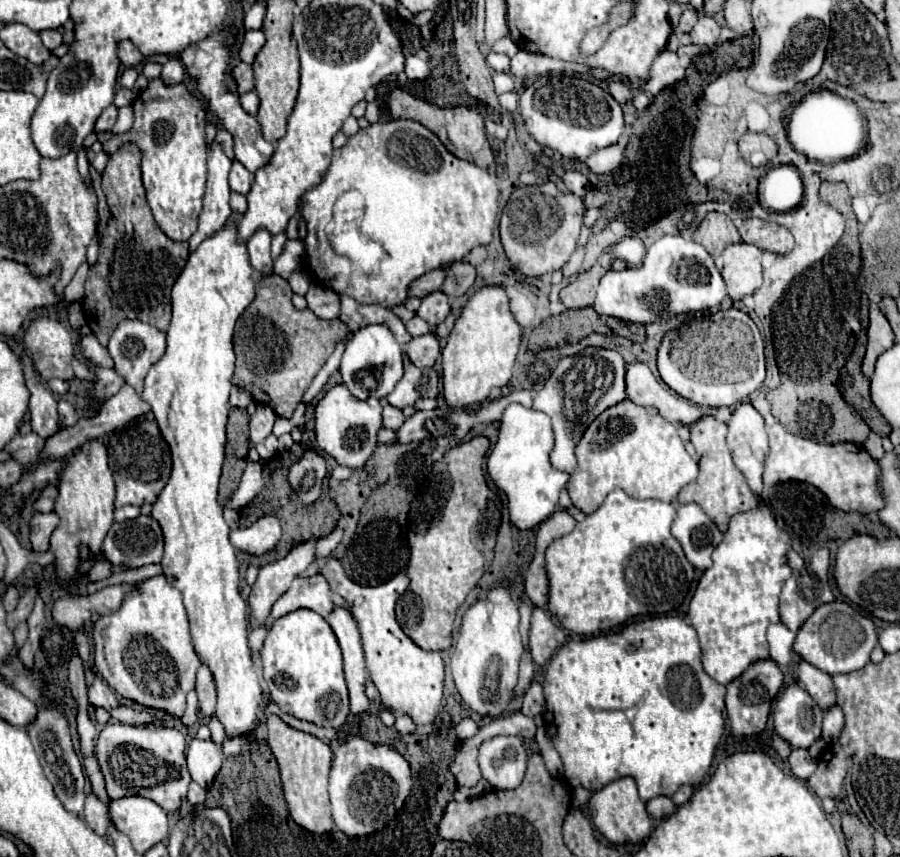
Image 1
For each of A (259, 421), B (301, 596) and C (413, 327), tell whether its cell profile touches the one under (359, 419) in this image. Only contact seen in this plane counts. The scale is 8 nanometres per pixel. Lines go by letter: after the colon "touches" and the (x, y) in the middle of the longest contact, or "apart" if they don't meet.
A: apart
B: apart
C: apart

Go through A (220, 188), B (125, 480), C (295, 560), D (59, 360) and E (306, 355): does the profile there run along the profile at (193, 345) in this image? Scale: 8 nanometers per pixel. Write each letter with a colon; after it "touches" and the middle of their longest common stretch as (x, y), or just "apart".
A: touches (212, 234)
B: touches (170, 455)
C: touches (248, 608)
D: apart
E: touches (234, 330)

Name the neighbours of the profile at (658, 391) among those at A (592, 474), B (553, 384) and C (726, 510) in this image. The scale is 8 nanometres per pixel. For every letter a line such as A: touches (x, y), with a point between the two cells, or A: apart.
A: touches (635, 403)
B: touches (624, 383)
C: touches (695, 421)

